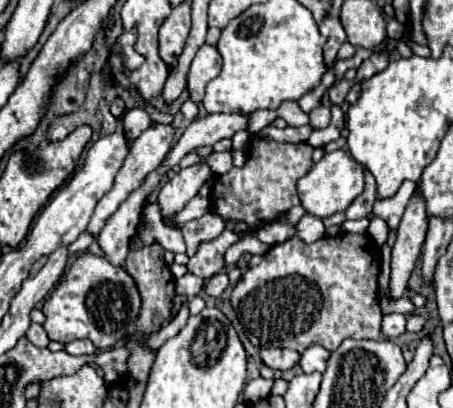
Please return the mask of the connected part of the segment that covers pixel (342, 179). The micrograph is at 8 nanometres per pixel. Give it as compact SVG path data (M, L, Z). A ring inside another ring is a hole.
M346 150L326 152L312 170L298 180L298 194L300 202L308 214L318 218L328 218L336 212L344 212L350 202L364 190L364 166L358 164Z

